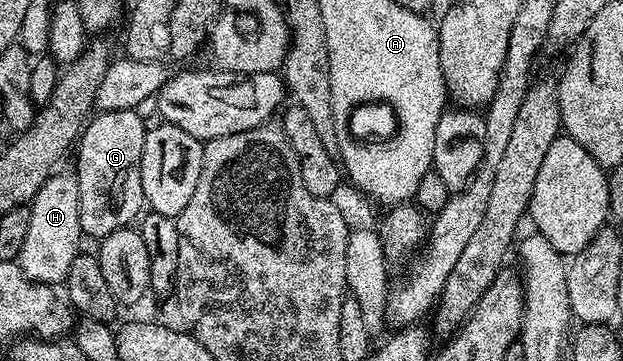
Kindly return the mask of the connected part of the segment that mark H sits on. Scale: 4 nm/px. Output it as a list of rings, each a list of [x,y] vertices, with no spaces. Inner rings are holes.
[[[53,173],[28,207],[31,210],[29,229],[26,230],[25,245],[16,262],[28,280],[39,284],[61,285],[67,281],[70,265],[81,253],[80,244],[84,242],[81,194],[75,173]]]

